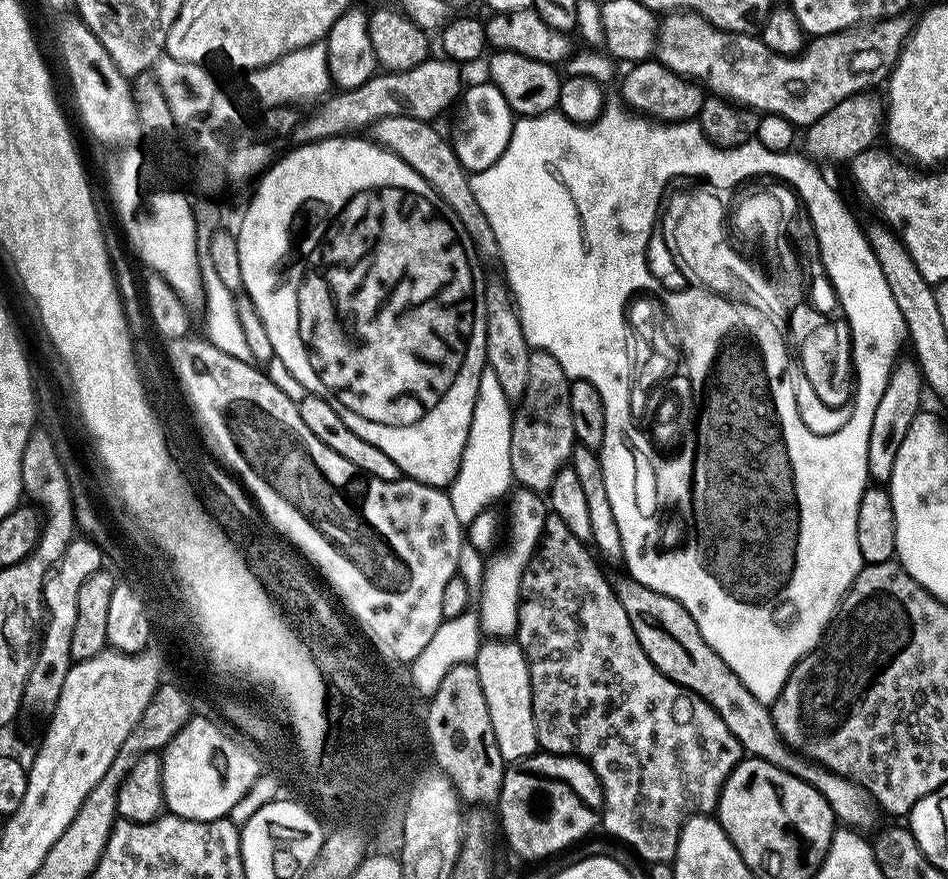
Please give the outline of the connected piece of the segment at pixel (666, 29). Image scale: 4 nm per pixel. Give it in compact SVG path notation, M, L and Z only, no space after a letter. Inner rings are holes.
M670 12L659 21L656 34L655 59L665 64L674 74L695 80L711 95L730 100L741 108L751 108L761 114L778 114L797 126L807 126L818 122L822 114L834 110L838 102L859 92L869 91L879 82L887 81L889 72L900 57L900 49L912 32L913 17L908 14L891 16L870 24L848 28L845 32L835 32L829 36L818 36L809 39L804 51L799 56L783 56L765 46L759 35L747 32L727 32L714 26L696 12Z

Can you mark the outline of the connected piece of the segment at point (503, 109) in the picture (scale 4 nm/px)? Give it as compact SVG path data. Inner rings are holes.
M491 82L483 83L472 84L469 88L467 85L463 89L458 104L460 113L456 116L456 129L450 132L452 149L458 154L458 162L462 162L469 174L486 170L502 158L510 142L514 123L514 113L506 98L502 98L502 90L498 90Z

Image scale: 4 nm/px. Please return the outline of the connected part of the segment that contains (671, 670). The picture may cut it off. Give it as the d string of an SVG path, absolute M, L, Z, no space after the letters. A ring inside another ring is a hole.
M621 574L617 580L613 579L611 585L618 602L622 602L622 610L626 610L626 618L630 618L630 626L634 626L634 634L642 650L646 650L646 658L650 658L650 662L654 662L656 669L666 674L666 678L693 696L703 698L722 718L722 722L726 722L730 734L738 738L741 749L749 757L770 762L814 786L814 790L818 790L818 794L830 802L830 810L841 825L853 830L865 830L874 827L882 819L876 800L865 788L798 755L784 743L772 721L769 705L758 702L758 698L746 690L738 674L734 674L734 670L730 670L730 666L718 658L706 638L702 638L702 630L698 630L698 622L694 622L686 606L666 594L658 594L658 590L650 590L650 586L642 586L642 582L627 574Z

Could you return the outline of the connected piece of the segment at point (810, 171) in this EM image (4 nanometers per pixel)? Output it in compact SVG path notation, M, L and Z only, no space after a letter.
M793 150L790 152L776 152L772 156L772 168L778 173L782 174L786 178L791 178L799 188L801 189L802 198L806 198L810 202L810 206L813 208L814 212L814 223L819 227L820 244L822 245L822 264L826 266L828 273L831 273L831 280L834 282L833 288L837 290L836 296L841 299L841 310L844 313L844 319L850 322L850 326L854 329L854 338L856 340L856 349L858 350L857 361L860 363L860 405L856 407L854 411L855 423L857 426L866 426L870 422L874 422L874 410L878 410L878 402L882 402L882 394L886 390L888 385L888 379L892 373L893 366L896 365L898 357L901 355L900 352L900 340L902 344L902 337L905 335L904 331L904 319L902 314L898 310L898 305L894 303L894 294L890 294L890 286L886 286L886 278L882 278L882 266L878 262L878 258L874 258L874 250L868 245L868 237L866 235L865 229L863 227L859 228L856 225L856 220L854 217L848 213L848 208L846 205L840 201L840 196L831 188L830 185L824 181L824 176L816 168L817 165L813 163L807 155L801 154L799 151Z

